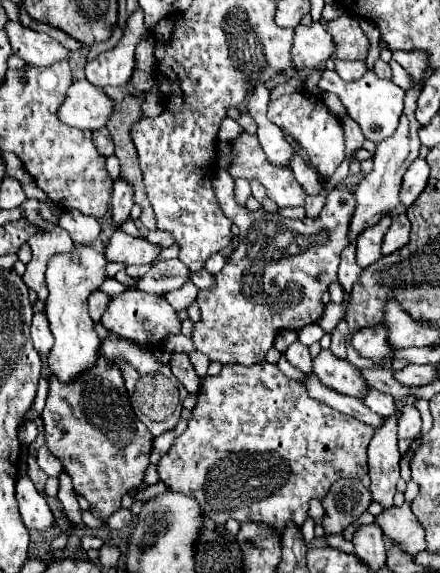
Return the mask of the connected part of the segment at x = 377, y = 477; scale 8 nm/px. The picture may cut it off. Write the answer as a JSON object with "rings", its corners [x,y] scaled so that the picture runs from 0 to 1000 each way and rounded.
{"rings":[[[939,689],[920,696],[898,696],[898,721],[870,731],[870,742],[852,749],[852,759],[839,773],[839,832],[843,832],[843,864],[848,874],[870,885],[893,885],[898,843],[907,836],[907,801],[902,784],[902,738],[920,710],[943,710],[948,696]]]}

